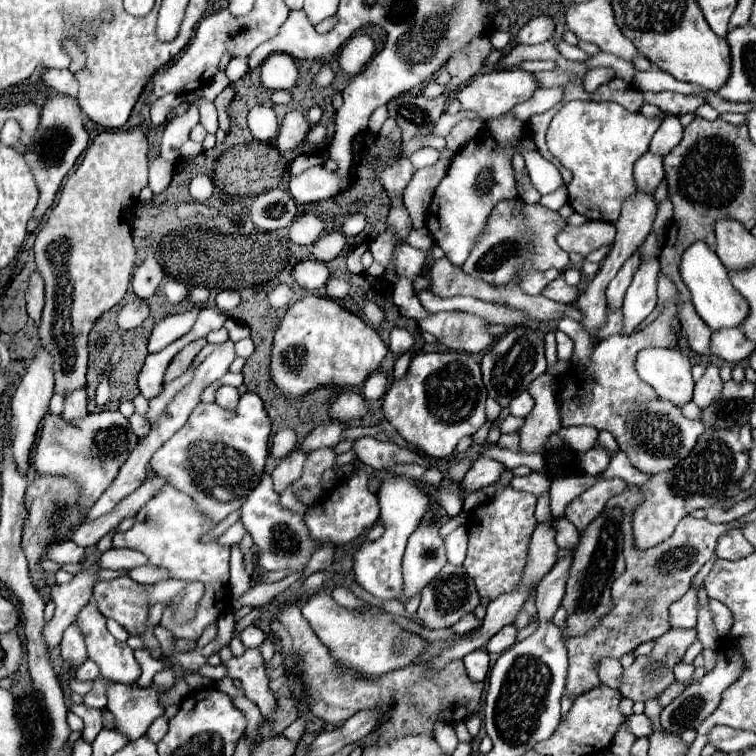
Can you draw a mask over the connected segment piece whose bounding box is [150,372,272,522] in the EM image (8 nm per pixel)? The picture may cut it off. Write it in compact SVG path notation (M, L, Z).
M227 372L221 379L214 382L201 395L202 402L212 402L212 404L198 404L192 414L190 420L168 440L162 444L162 448L152 456L150 466L152 470L156 470L158 474L166 476L168 482L178 488L180 492L192 496L198 504L198 508L208 514L214 522L224 520L232 510L238 510L244 504L244 498L258 486L258 480L264 476L264 464L268 458L268 438L270 438L270 418L266 414L264 402L258 394L246 392L240 396L238 408L234 412L230 410L220 410L218 404L214 404L216 390L224 385L229 384L238 388L243 384L242 373Z

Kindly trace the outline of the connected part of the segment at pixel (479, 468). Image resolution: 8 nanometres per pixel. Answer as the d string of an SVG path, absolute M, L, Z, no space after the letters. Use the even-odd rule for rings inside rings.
M482 458L478 460L470 470L468 474L464 476L464 480L460 482L460 488L464 494L468 492L474 492L474 490L480 490L484 486L490 486L494 484L500 474L502 474L502 464L498 460L488 460L488 458Z

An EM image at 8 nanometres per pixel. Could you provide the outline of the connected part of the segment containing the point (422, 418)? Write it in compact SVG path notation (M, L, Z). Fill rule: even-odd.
M434 352L412 358L406 376L384 396L382 412L408 444L424 456L444 460L452 456L462 438L474 436L482 428L486 422L484 402L486 388L472 356L466 352Z

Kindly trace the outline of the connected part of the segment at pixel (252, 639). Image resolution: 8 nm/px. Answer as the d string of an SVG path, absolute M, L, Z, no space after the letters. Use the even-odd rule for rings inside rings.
M248 626L246 630L240 632L240 640L246 648L258 648L264 642L266 634L258 626Z

